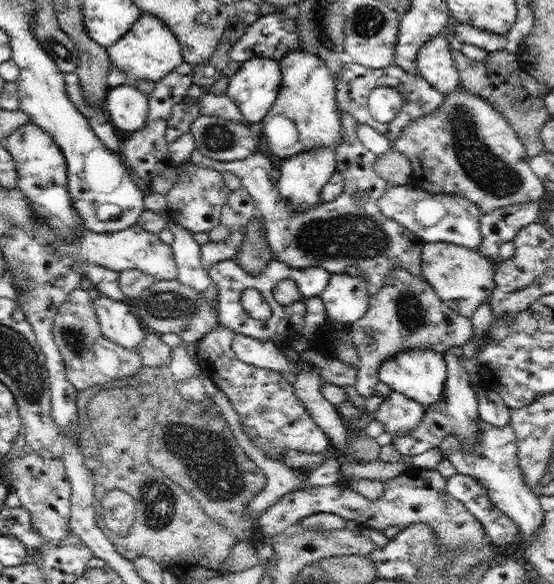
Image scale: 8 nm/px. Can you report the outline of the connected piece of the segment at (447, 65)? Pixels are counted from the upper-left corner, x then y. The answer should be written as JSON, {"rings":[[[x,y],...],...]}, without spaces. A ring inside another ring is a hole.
{"rings":[[[442,31],[432,37],[416,55],[419,75],[445,95],[458,91],[461,86],[460,75],[450,51],[445,31]]]}

